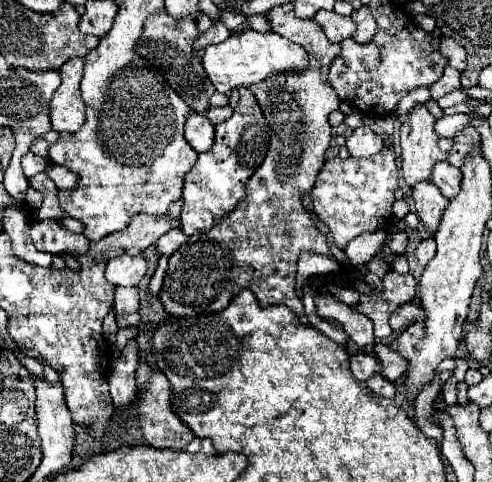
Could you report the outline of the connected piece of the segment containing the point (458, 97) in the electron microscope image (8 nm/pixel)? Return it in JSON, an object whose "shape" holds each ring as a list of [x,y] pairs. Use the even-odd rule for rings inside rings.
{"shape":[[[455,90],[453,92],[450,92],[440,98],[437,103],[440,106],[440,108],[445,109],[448,107],[452,107],[454,105],[465,103],[466,100],[470,99],[471,97],[469,95],[466,95],[462,91]]]}

